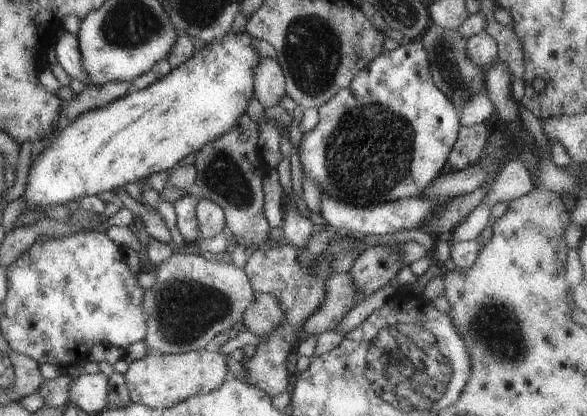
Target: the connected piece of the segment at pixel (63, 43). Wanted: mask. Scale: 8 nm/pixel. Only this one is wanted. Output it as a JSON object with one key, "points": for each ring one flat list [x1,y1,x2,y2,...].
{"points":[[63,31,58,39,51,40,51,42,54,46,56,62,70,78,75,78,84,85,93,85,81,64,77,36]]}

